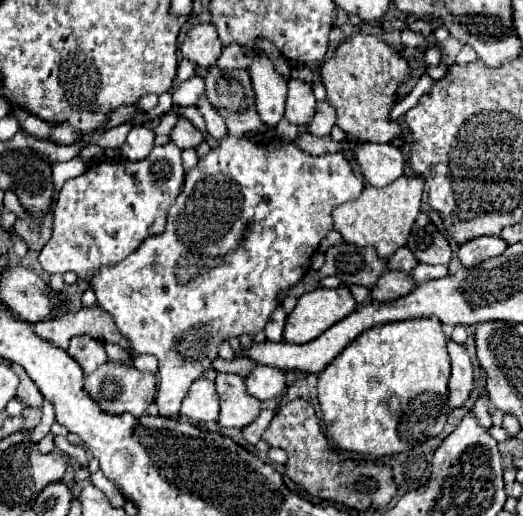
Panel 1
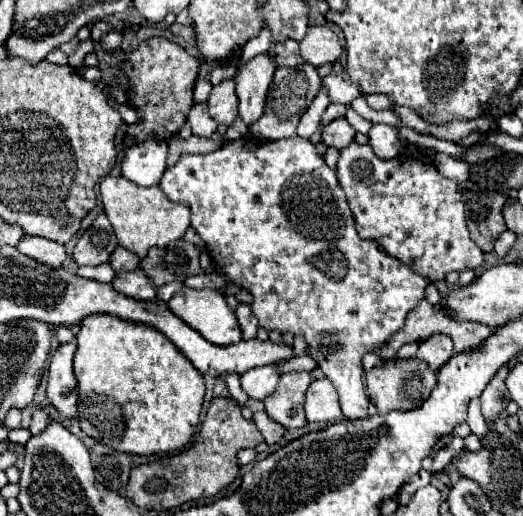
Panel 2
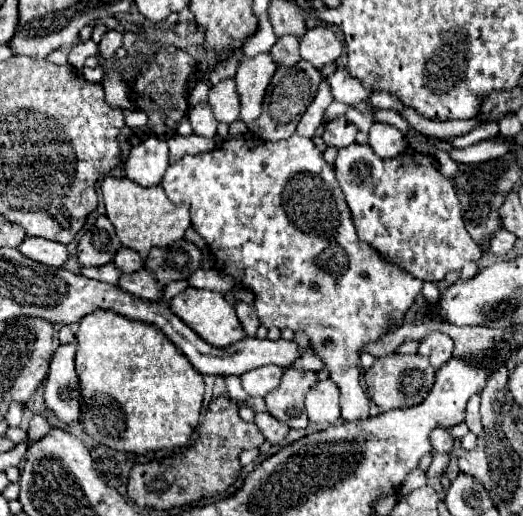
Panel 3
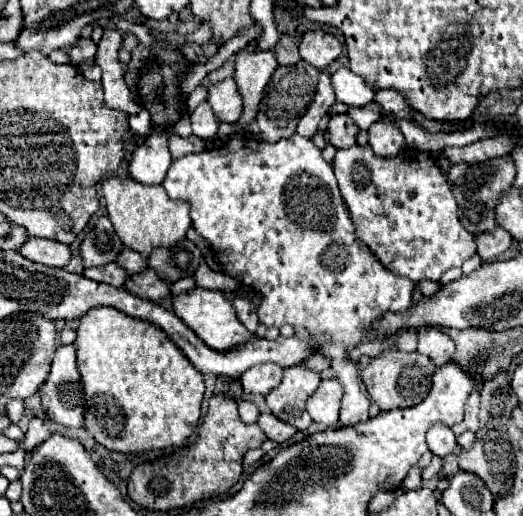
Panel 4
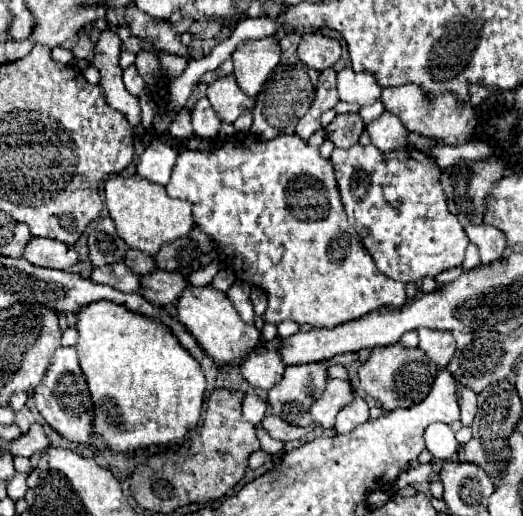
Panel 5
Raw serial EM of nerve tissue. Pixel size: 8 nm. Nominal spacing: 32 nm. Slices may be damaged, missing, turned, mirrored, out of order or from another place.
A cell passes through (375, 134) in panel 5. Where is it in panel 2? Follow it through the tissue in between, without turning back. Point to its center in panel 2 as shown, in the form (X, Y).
(383, 139)

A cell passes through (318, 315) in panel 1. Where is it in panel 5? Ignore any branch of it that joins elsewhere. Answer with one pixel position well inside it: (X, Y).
(206, 312)

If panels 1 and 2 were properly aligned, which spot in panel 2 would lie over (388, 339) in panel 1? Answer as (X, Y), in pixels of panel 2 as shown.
(134, 339)

